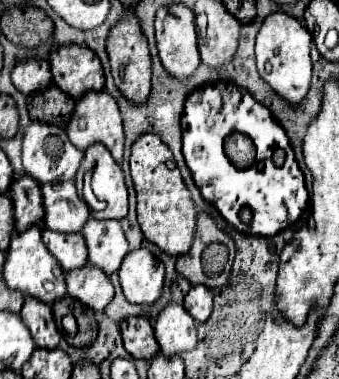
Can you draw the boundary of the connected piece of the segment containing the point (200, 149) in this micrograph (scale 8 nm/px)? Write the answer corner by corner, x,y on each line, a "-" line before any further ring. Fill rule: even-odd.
219,81
203,85
189,93
185,99
185,109
181,117
183,127
183,155
187,167
193,173
197,187
203,197
219,209
229,225
241,233
253,233
261,237
273,237
279,231
293,225
307,207
307,187
303,171
299,169
289,137
273,113
257,103
249,91
239,89
233,83
-
233,131
249,135
257,147
255,163
247,169
237,169
223,151
223,141
-
283,149
285,161
281,167
273,163
273,151
-
243,207
251,209
251,223
241,221
239,211

